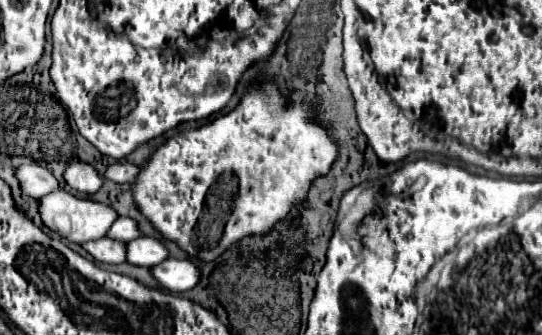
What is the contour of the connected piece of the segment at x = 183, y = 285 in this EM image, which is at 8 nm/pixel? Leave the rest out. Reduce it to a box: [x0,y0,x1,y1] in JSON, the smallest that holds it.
[152,258,200,292]

